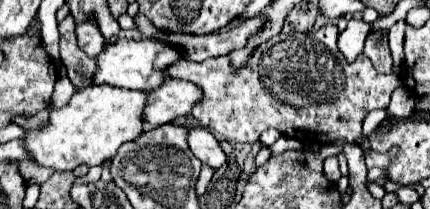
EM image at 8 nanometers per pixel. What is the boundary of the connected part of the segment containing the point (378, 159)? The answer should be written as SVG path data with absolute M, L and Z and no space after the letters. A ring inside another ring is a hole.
M369 150L365 154L365 162L367 162L367 168L375 168L375 166L387 166L389 164L389 156L387 154L379 154L375 150Z

